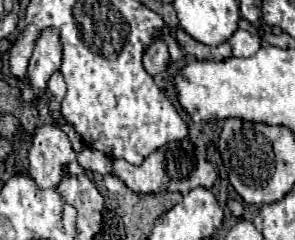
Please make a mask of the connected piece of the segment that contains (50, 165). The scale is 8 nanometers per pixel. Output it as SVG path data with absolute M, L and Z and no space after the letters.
M42 125L34 133L30 147L30 177L38 187L56 187L64 177L84 175L84 167L78 163L70 139L64 131L54 125Z

